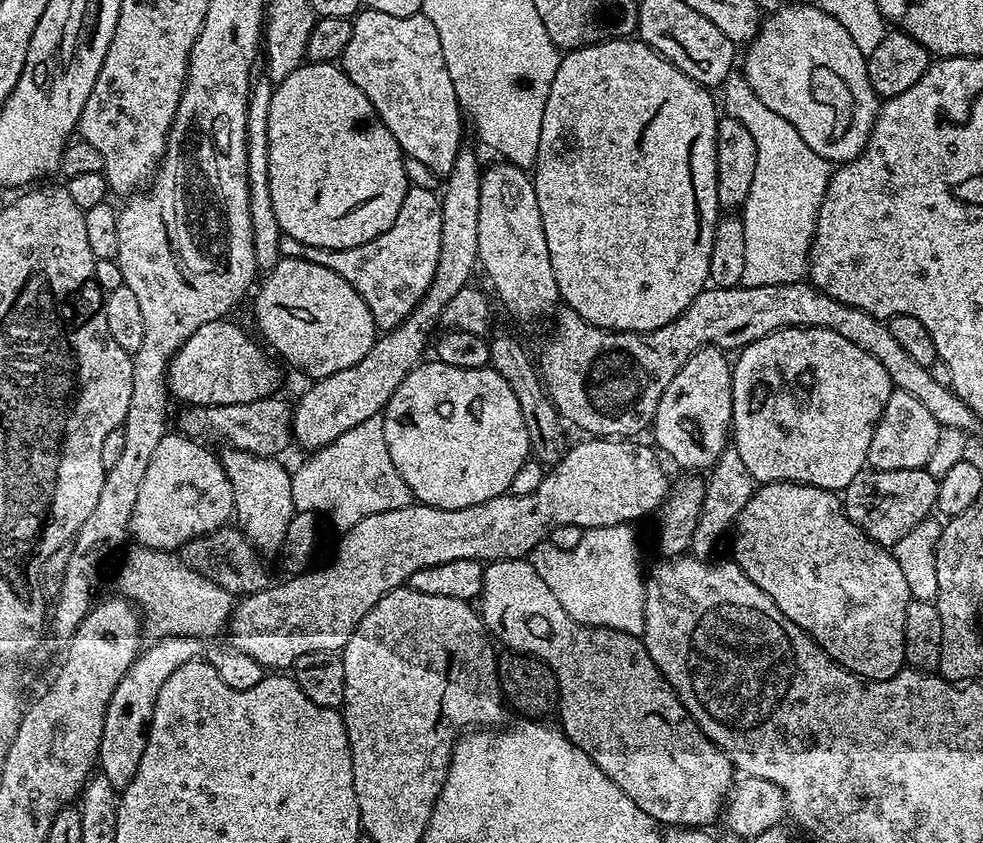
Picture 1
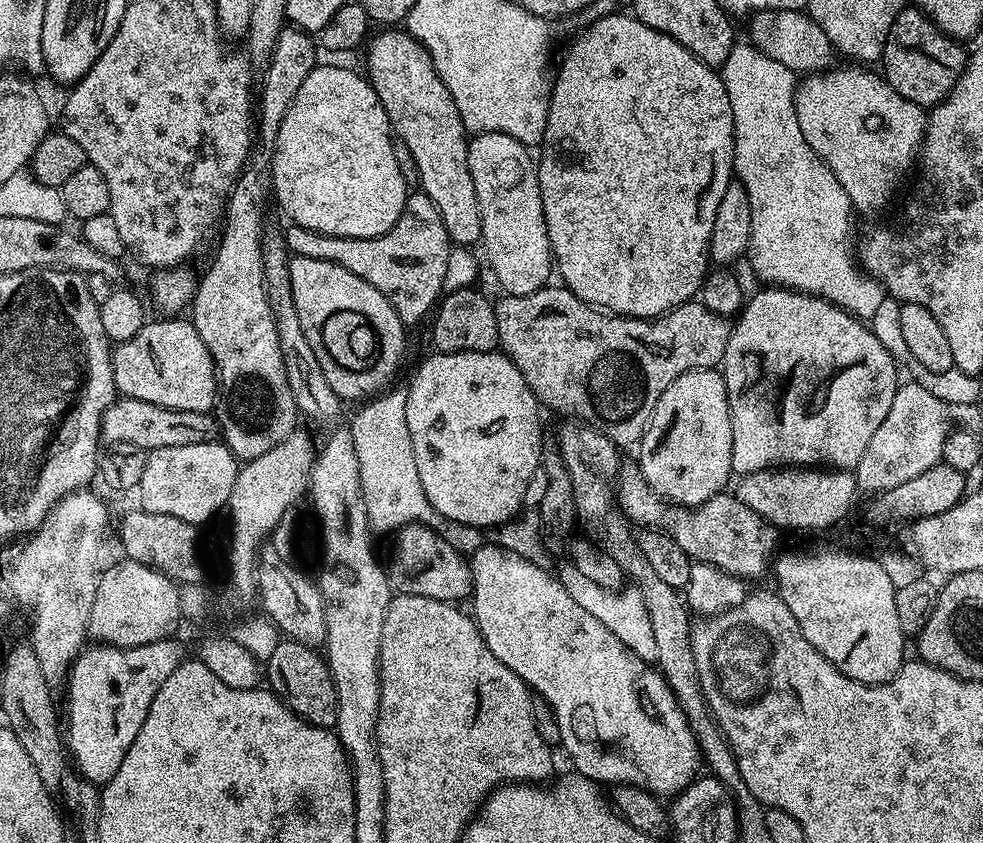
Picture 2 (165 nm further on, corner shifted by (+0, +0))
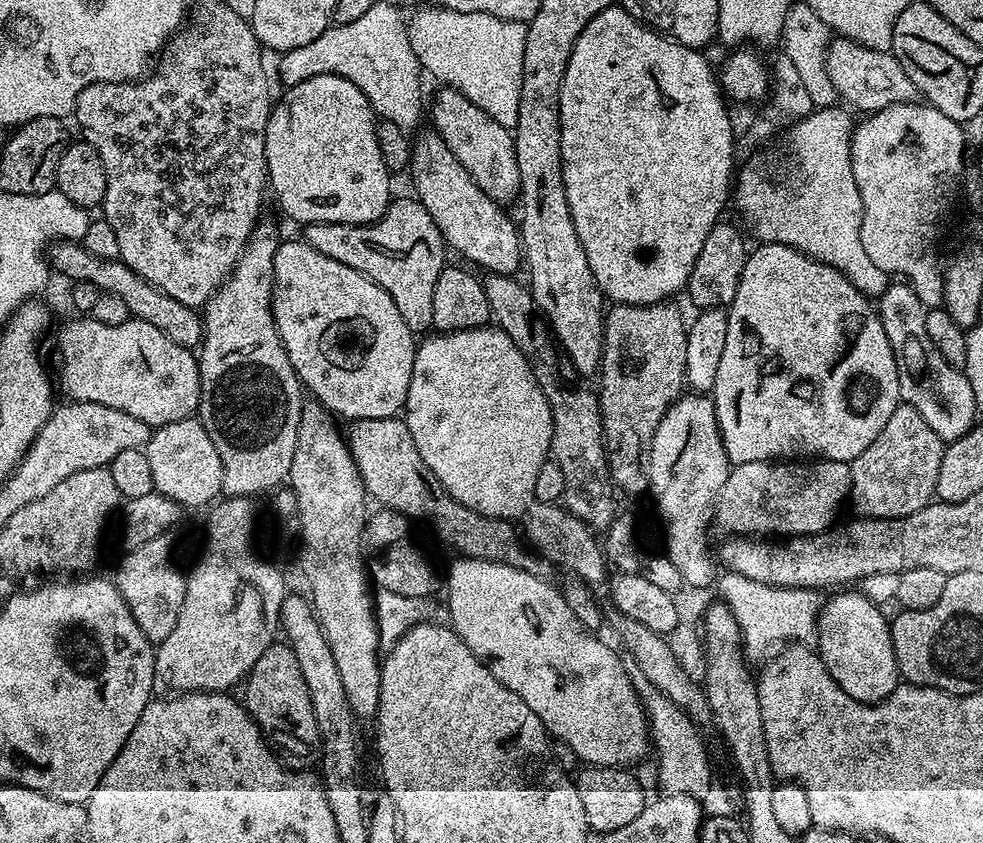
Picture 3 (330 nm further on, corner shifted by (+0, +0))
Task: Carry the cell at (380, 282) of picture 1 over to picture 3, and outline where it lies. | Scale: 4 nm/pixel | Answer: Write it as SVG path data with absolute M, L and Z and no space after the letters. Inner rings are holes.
M415 198L409 200L393 199L388 205L386 214L372 224L331 224L330 222L314 222L303 225L302 239L305 244L314 246L322 254L350 266L350 270L358 270L366 278L370 278L390 298L394 298L394 306L398 306L398 314L402 314L402 322L410 326L413 334L424 334L432 328L434 318L434 285L438 282L438 274L446 266L444 252L446 245L438 226L434 226L434 218L426 214L420 201Z

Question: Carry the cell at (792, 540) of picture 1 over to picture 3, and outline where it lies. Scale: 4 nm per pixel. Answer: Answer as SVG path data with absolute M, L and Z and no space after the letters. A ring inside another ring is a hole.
M863 593L840 594L823 603L816 620L815 639L820 640L818 651L826 670L850 698L863 704L882 702L902 680L896 669L890 620L880 612Z

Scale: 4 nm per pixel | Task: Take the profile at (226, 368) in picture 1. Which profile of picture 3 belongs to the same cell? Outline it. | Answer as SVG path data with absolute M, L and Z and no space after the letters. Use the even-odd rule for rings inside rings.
M91 318L78 319L82 320L70 321L60 332L60 380L58 376L58 388L59 391L61 388L68 395L65 397L69 401L81 400L82 402L98 402L102 406L114 406L114 410L123 410L125 414L133 415L134 418L138 418L138 422L146 422L148 427L153 430L161 428L164 424L187 420L197 415L200 407L200 365L197 353L193 349L166 338L166 334L162 334L162 330L158 330L158 326L150 326L150 322L142 322L135 318L122 322L122 326L102 326L102 322Z

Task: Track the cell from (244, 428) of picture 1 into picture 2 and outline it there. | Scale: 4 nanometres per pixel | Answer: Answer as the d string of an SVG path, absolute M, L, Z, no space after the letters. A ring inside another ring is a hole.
M127 398L113 400L112 405L100 417L100 435L105 445L134 442L134 446L142 446L148 452L166 446L207 444L217 432L215 415L194 410L170 410L166 406L154 406L154 402Z

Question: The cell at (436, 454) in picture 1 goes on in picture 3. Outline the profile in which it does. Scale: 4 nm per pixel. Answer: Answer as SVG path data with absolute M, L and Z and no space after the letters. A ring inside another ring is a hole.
M485 326L461 332L425 335L416 345L416 357L410 374L410 390L402 409L402 419L408 425L410 434L414 438L414 446L418 446L418 454L422 454L422 462L426 462L426 466L430 466L430 470L436 475L438 482L442 482L442 486L447 492L455 500L462 502L462 506L483 516L488 516L492 520L516 522L516 512L520 512L520 508L524 508L524 504L528 504L528 496L536 496L534 482L538 482L538 470L542 470L544 461L549 459L552 447L552 408L548 404L542 386L538 386L522 350L518 350L518 346L514 342L510 342L510 338L501 328Z

